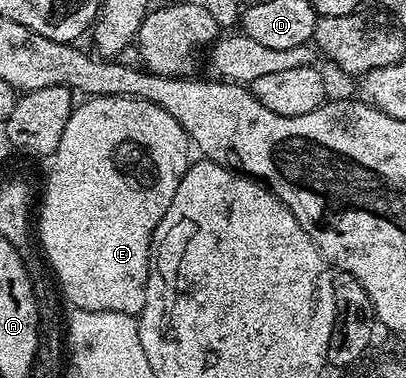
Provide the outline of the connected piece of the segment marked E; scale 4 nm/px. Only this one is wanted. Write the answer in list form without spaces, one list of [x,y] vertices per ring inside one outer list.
[[[87,97],[82,100],[84,103],[72,110],[69,121],[65,125],[65,133],[61,133],[61,145],[57,145],[55,154],[50,160],[51,172],[47,175],[47,188],[43,191],[43,204],[38,204],[37,217],[39,213],[39,239],[43,242],[43,251],[47,254],[47,259],[51,262],[51,267],[55,270],[55,275],[59,278],[59,283],[63,286],[63,291],[67,294],[67,299],[72,304],[72,308],[80,311],[116,311],[117,313],[125,313],[126,315],[138,316],[145,305],[145,293],[147,292],[147,274],[149,273],[149,265],[151,264],[151,235],[157,229],[157,225],[161,221],[161,217],[165,217],[165,209],[169,209],[169,201],[173,201],[173,193],[177,193],[177,185],[181,181],[181,177],[186,173],[189,166],[189,158],[187,159],[187,147],[189,148],[189,140],[185,129],[173,117],[169,117],[169,113],[165,113],[165,109],[161,109],[161,105],[153,105],[149,101],[141,101],[133,97]]]

